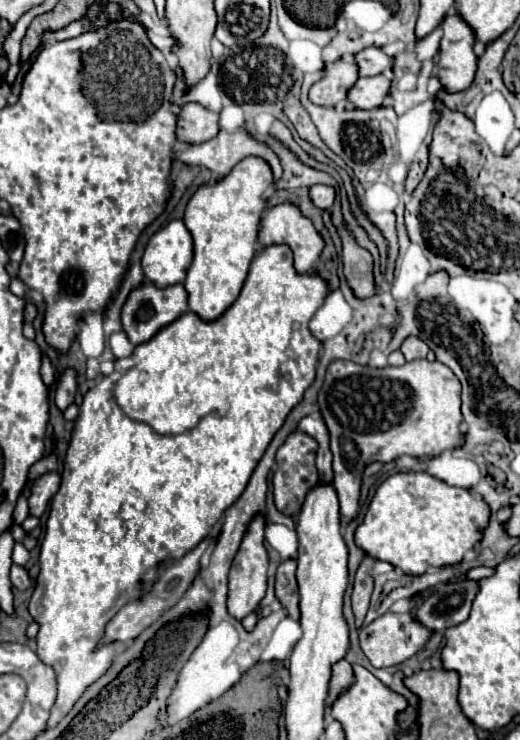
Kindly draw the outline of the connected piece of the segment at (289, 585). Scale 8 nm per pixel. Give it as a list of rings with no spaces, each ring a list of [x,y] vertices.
[[[287,559],[277,567],[277,579],[275,579],[275,597],[281,601],[281,605],[287,609],[289,617],[299,621],[299,595],[297,595],[297,581],[295,581],[295,569],[297,561]]]

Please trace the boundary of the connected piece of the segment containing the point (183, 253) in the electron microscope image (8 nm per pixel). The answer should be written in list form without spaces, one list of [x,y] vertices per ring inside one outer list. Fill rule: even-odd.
[[[181,219],[171,221],[157,231],[145,253],[143,273],[157,287],[167,287],[185,281],[185,273],[193,261],[193,237]]]

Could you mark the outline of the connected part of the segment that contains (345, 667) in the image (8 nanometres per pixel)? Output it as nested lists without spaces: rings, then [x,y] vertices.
[[[341,659],[341,661],[333,663],[333,667],[331,667],[331,679],[329,679],[329,695],[327,695],[327,701],[325,701],[325,719],[331,715],[333,701],[339,695],[347,693],[353,683],[355,683],[353,665],[347,659]]]

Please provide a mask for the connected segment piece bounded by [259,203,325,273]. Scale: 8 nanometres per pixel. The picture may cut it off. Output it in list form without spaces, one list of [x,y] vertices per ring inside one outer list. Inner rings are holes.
[[[283,203],[283,205],[275,205],[265,209],[263,213],[263,221],[261,221],[261,229],[259,229],[259,239],[263,245],[275,245],[275,243],[287,243],[293,249],[295,255],[295,269],[297,273],[307,273],[313,269],[313,263],[319,259],[323,247],[325,247],[325,239],[319,235],[319,231],[315,229],[313,221],[309,217],[305,217],[301,213],[301,209],[293,203]]]

